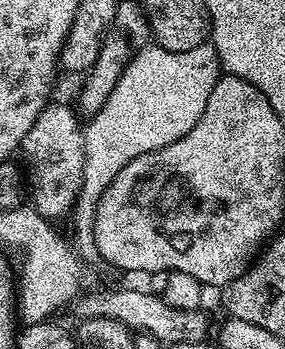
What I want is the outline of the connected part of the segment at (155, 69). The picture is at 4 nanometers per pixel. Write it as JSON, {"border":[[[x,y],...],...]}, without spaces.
{"border":[[[210,41],[201,43],[189,52],[169,52],[160,46],[149,44],[129,60],[129,68],[121,72],[121,80],[105,100],[101,112],[90,115],[83,130],[84,178],[78,201],[73,209],[75,230],[90,235],[95,225],[95,209],[109,184],[137,156],[153,152],[181,140],[201,120],[205,104],[209,104],[209,92],[221,77],[219,57]]]}

